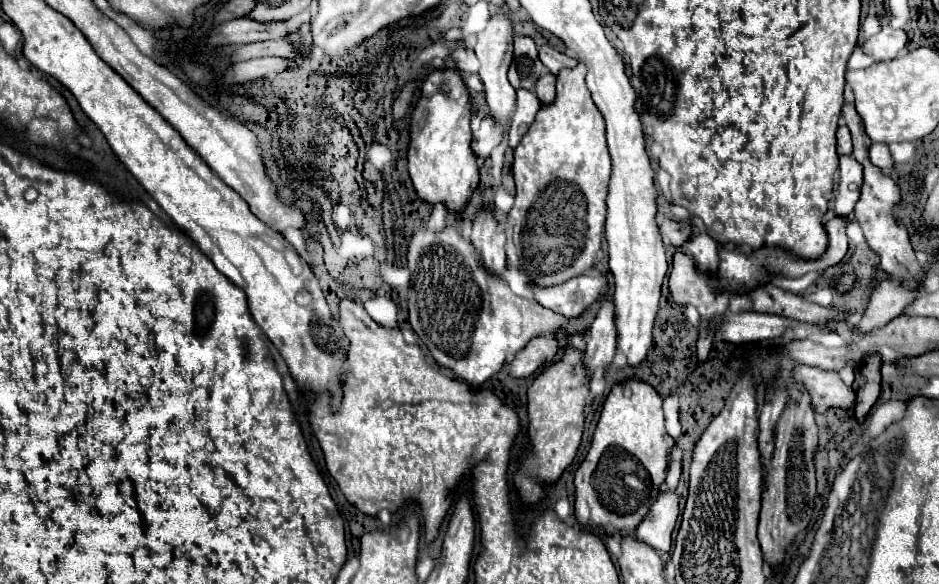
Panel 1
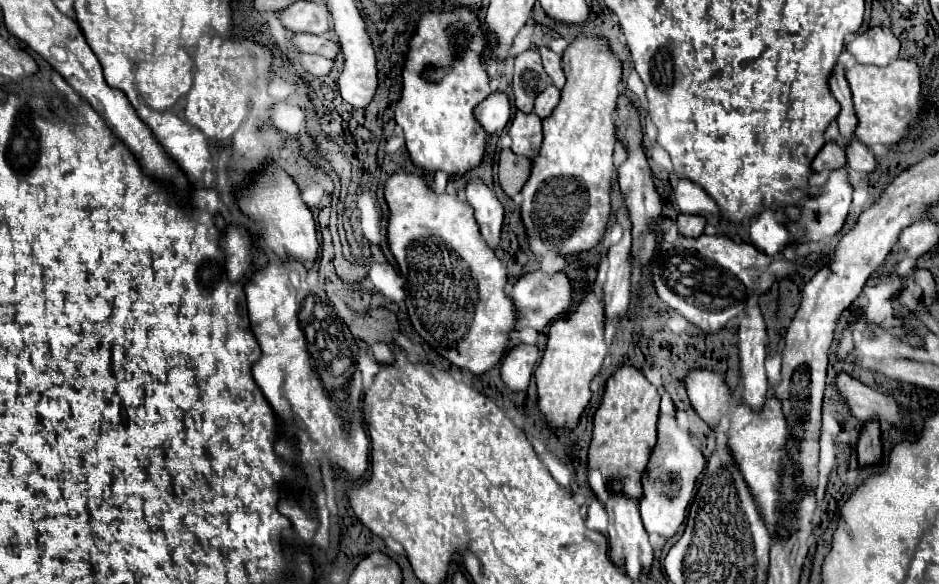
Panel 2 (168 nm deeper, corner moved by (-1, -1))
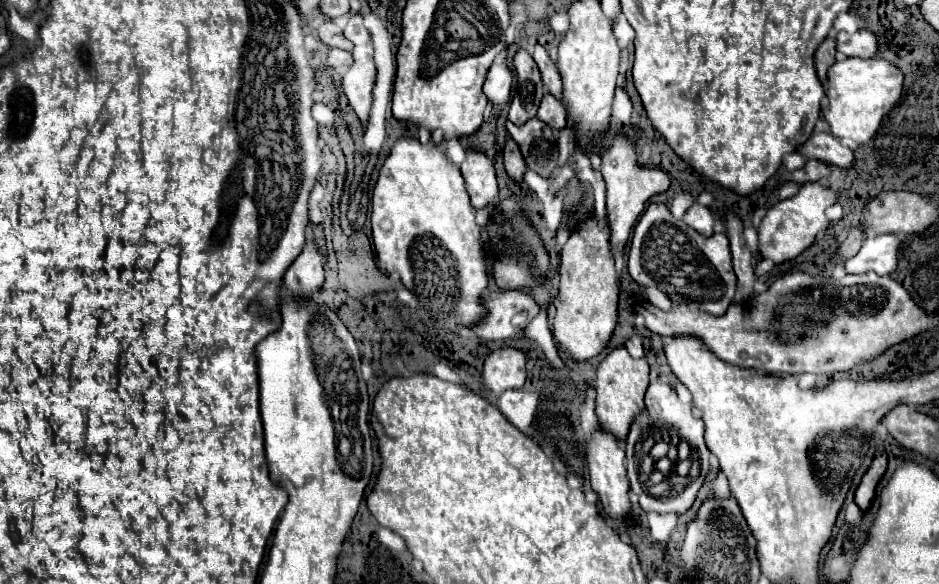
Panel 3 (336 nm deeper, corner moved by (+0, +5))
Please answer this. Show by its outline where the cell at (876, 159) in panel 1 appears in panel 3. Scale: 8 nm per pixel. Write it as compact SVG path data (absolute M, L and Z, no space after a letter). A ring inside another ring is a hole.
M812 134L802 148L798 150L798 154L804 154L804 158L814 158L814 160L824 160L824 164L828 164L830 168L850 168L854 162L854 152L848 146L842 146L838 138L834 138L832 134Z

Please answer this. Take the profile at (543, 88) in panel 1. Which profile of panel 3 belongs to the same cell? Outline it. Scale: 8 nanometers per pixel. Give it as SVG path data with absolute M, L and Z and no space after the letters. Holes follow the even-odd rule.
M546 94L540 102L540 108L538 108L538 118L542 122L546 122L550 128L554 130L562 130L566 126L566 120L568 120L568 114L566 114L566 108L562 106L560 100L556 100L552 94Z

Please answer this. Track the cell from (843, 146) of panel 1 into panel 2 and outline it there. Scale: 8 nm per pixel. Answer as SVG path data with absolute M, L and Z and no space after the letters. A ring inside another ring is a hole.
M827 142L821 152L817 154L817 158L813 160L813 170L815 172L823 172L823 170L837 170L843 168L847 164L847 156L845 156L845 148L839 146L837 142Z

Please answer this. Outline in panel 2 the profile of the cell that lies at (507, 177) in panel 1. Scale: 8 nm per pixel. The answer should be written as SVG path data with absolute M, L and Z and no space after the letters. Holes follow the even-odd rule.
M503 148L499 154L499 184L503 192L513 198L519 194L523 184L529 178L529 158L513 154L509 148Z

